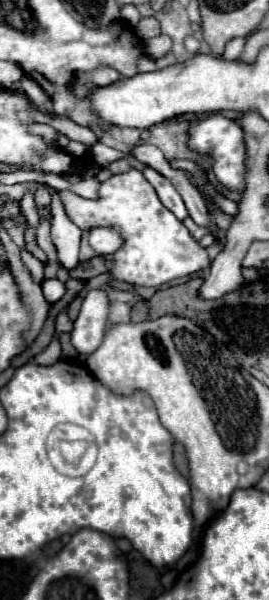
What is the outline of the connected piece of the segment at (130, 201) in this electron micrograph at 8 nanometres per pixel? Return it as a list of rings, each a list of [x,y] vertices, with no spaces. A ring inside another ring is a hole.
[[[136,168],[112,174],[108,180],[100,182],[96,200],[82,198],[70,190],[60,190],[58,194],[68,218],[78,228],[90,230],[108,226],[122,236],[120,250],[110,256],[110,274],[114,280],[128,282],[132,286],[162,286],[210,266],[206,250],[194,240],[188,228],[168,208],[164,208],[156,190]]]

